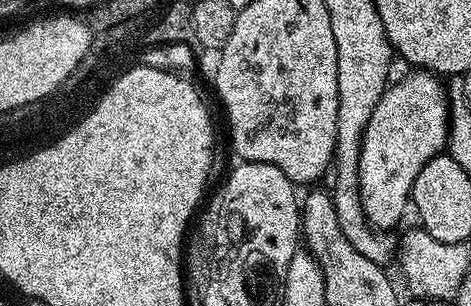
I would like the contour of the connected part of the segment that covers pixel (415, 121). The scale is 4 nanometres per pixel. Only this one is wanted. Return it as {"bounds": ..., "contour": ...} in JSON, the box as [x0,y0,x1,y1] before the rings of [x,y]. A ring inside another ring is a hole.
{"bounds":[358,70,449,230],"contour":[[[423,70],[409,71],[409,76],[404,76],[400,81],[389,83],[384,89],[382,98],[378,102],[378,106],[374,106],[374,114],[370,114],[370,122],[364,131],[364,141],[360,147],[360,165],[358,166],[358,174],[360,175],[360,205],[364,211],[364,216],[368,219],[369,224],[377,230],[392,230],[396,223],[404,216],[404,211],[409,211],[410,197],[412,187],[414,186],[414,178],[418,178],[418,170],[422,170],[422,166],[426,166],[426,162],[430,162],[430,158],[441,155],[445,151],[448,142],[449,132],[449,109],[448,94],[445,85],[442,83],[441,77]]]}

